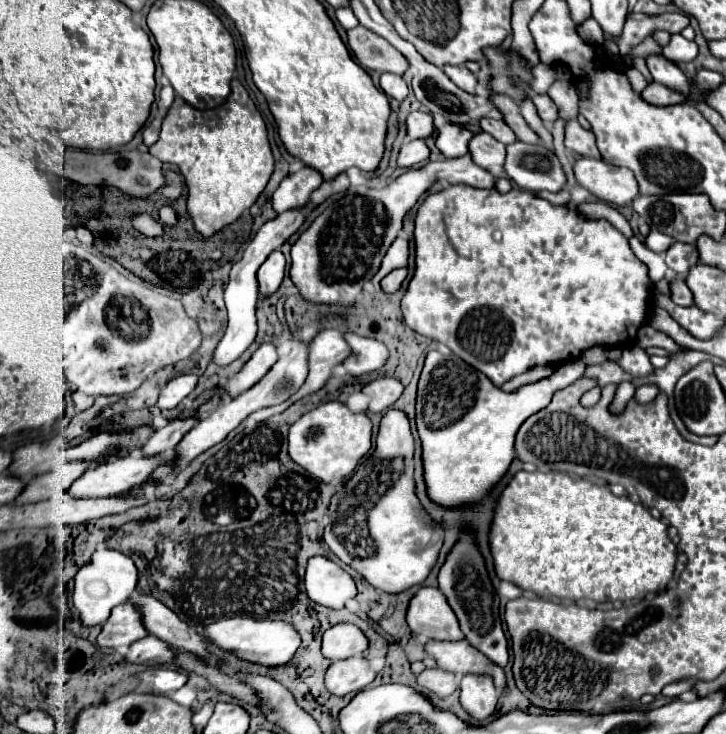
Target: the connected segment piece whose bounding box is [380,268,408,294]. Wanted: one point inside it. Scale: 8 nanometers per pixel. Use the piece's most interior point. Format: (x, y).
(391, 283)

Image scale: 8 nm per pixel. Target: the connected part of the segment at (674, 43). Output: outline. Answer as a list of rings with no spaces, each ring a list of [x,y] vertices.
[[[672,34],[670,42],[663,48],[663,55],[672,62],[690,62],[698,55],[696,42],[686,40],[681,34]]]

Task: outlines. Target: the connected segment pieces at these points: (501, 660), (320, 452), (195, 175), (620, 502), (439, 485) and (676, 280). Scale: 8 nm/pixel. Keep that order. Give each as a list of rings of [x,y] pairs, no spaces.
[[[466,532],[458,540],[458,544],[452,548],[450,556],[446,558],[444,566],[440,568],[438,584],[440,584],[440,590],[444,592],[444,596],[448,598],[448,604],[456,612],[460,628],[466,634],[466,640],[474,648],[478,648],[486,658],[490,658],[494,664],[504,668],[508,664],[508,640],[504,636],[500,614],[498,614],[498,596],[488,578],[484,560],[478,552],[472,532]]]
[[[326,402],[318,408],[306,412],[298,422],[292,424],[288,434],[290,458],[300,464],[306,472],[320,478],[322,482],[332,482],[334,478],[344,478],[354,472],[360,458],[372,446],[372,422],[366,414],[352,414],[342,402]]]
[[[236,78],[228,100],[214,110],[196,110],[178,96],[162,122],[160,140],[150,146],[150,154],[180,168],[188,186],[186,210],[194,230],[202,236],[212,236],[236,222],[256,202],[274,172],[266,124]]]
[[[524,470],[516,472],[512,476],[512,480],[506,484],[506,488],[500,492],[500,498],[496,502],[488,542],[490,542],[492,560],[494,560],[494,570],[500,580],[512,582],[518,588],[532,592],[536,596],[542,596],[542,598],[568,598],[574,602],[580,598],[588,598],[594,602],[606,602],[606,600],[610,600],[610,602],[622,600],[624,602],[624,600],[632,600],[632,598],[644,598],[648,592],[660,592],[670,582],[670,578],[674,574],[674,564],[678,558],[678,550],[672,544],[672,540],[668,538],[666,524],[656,520],[646,506],[632,502],[626,496],[612,494],[608,486],[596,486],[596,484],[590,484],[588,480],[572,480],[570,476],[560,474],[560,472],[546,472],[546,474],[544,472],[524,472]]]
[[[438,350],[428,352],[426,364],[418,382],[418,400],[416,400],[416,426],[422,440],[422,458],[424,458],[424,478],[428,486],[428,496],[442,506],[462,506],[470,502],[478,502],[488,488],[492,488],[508,470],[514,458],[514,436],[520,424],[538,410],[546,408],[554,396],[554,392],[570,386],[578,378],[584,376],[584,362],[562,364],[554,370],[552,376],[542,378],[534,384],[526,384],[516,392],[504,392],[494,386],[482,372],[478,374],[472,366],[460,360],[454,354],[442,354]]]
[[[674,276],[670,282],[670,290],[672,290],[670,298],[678,306],[692,306],[694,304],[694,296],[690,296],[690,288],[686,288],[684,276]]]

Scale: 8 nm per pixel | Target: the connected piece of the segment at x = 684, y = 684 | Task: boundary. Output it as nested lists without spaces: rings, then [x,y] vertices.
[[[680,680],[680,682],[672,682],[672,684],[668,684],[664,690],[662,690],[662,694],[666,696],[666,698],[676,698],[676,696],[680,696],[682,692],[686,692],[686,690],[692,690],[692,680]]]

